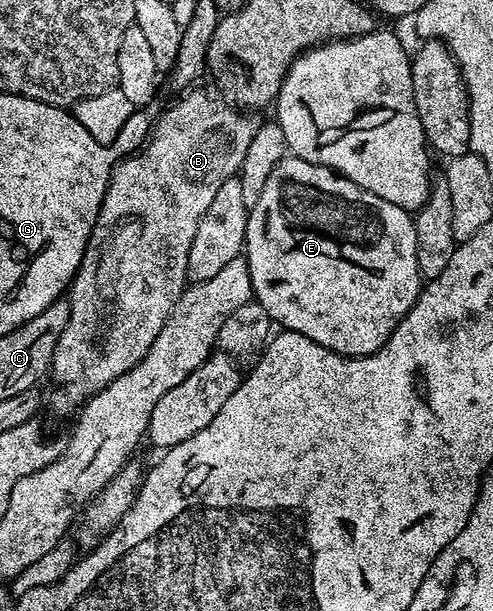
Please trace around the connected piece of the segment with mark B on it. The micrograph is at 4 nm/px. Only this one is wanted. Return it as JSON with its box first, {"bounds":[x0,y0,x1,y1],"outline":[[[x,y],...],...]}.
{"bounds":[50,89,257,411],"outline":[[[192,89],[187,92],[160,120],[156,123],[156,128],[152,131],[152,140],[141,149],[137,155],[132,155],[129,159],[124,159],[120,164],[113,166],[110,171],[108,188],[104,194],[104,200],[100,206],[100,212],[96,218],[94,229],[88,238],[88,244],[84,250],[82,261],[78,265],[76,275],[66,292],[66,298],[70,305],[70,321],[66,321],[66,329],[62,329],[62,337],[58,337],[58,345],[54,349],[52,366],[50,368],[50,379],[56,382],[56,392],[52,395],[52,407],[56,411],[72,411],[88,402],[92,396],[98,394],[103,387],[110,385],[122,373],[134,369],[146,357],[150,345],[154,345],[154,337],[166,325],[166,317],[172,312],[172,307],[176,304],[176,298],[184,292],[188,277],[188,258],[190,257],[190,245],[194,245],[194,233],[198,233],[198,225],[206,213],[206,208],[210,201],[214,201],[214,196],[218,193],[218,188],[222,186],[222,181],[233,178],[239,172],[242,161],[246,157],[246,149],[250,149],[250,141],[254,137],[257,124],[251,123],[247,119],[243,110],[237,109],[227,98],[219,94],[211,95],[208,91],[196,91]]]}

